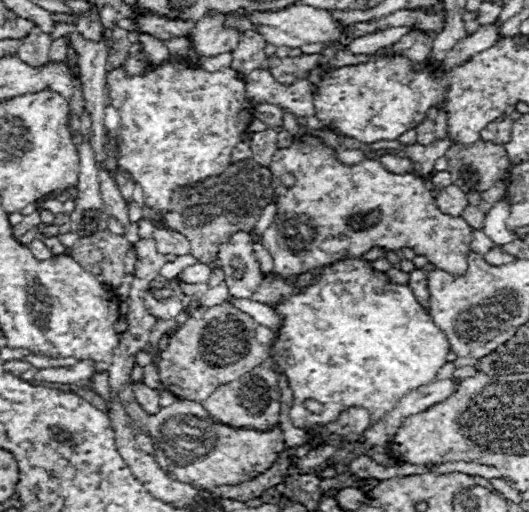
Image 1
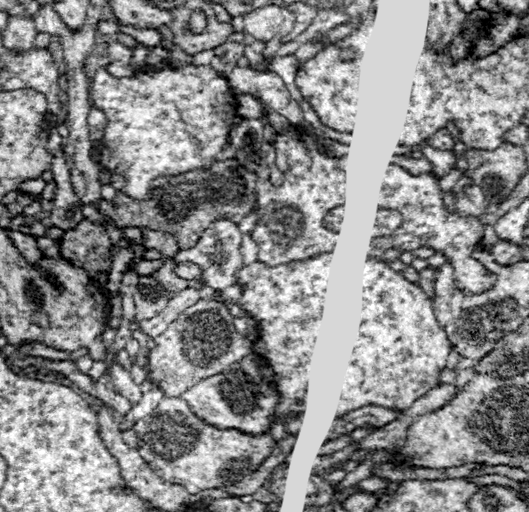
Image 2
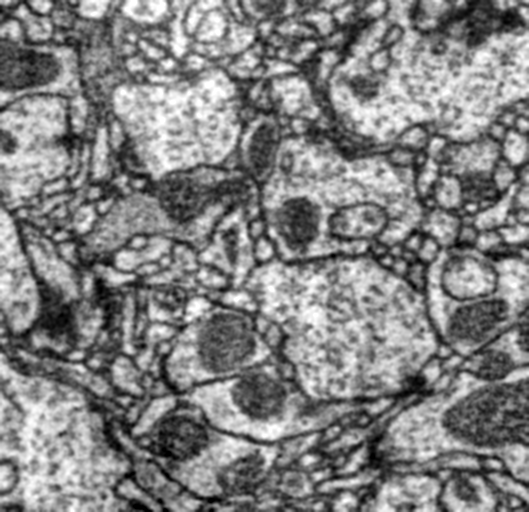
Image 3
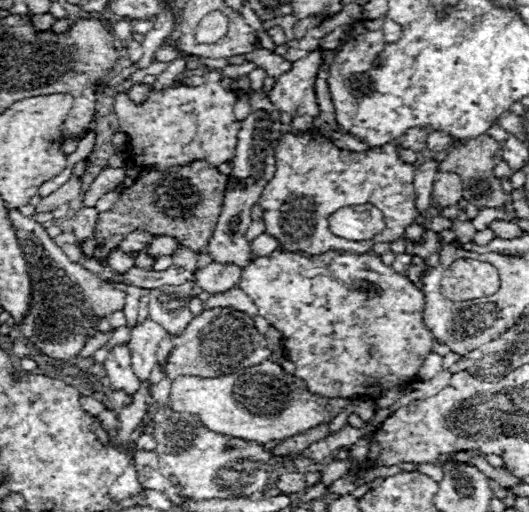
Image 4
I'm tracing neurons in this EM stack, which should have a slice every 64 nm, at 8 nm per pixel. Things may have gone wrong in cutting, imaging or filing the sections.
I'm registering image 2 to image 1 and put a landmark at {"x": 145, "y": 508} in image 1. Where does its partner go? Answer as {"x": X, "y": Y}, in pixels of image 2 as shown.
{"x": 132, "y": 505}

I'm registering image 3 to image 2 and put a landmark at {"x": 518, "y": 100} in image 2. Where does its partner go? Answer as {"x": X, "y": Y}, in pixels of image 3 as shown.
{"x": 501, "y": 96}

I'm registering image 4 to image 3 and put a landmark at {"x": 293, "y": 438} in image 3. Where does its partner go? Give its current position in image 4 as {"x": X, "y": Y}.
{"x": 293, "y": 438}

